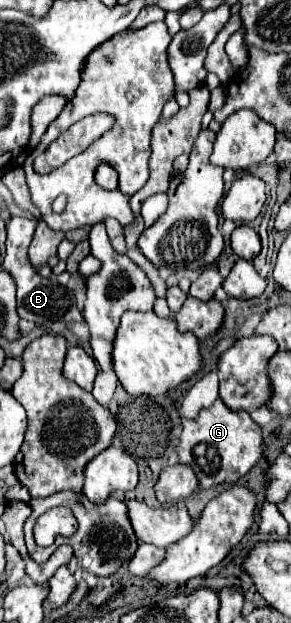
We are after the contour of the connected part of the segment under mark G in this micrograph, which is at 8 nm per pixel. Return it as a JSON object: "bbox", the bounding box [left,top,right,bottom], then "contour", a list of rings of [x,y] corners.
{"bbox":[176,399,262,489],"contour":[[[220,399],[212,407],[202,409],[198,419],[194,419],[194,421],[182,419],[182,427],[184,427],[184,431],[182,431],[180,445],[176,447],[176,451],[178,451],[180,463],[190,465],[194,469],[202,489],[212,489],[222,483],[236,483],[262,459],[262,429],[258,427],[258,423],[254,423],[246,411],[240,411],[240,413],[230,411]]]}

